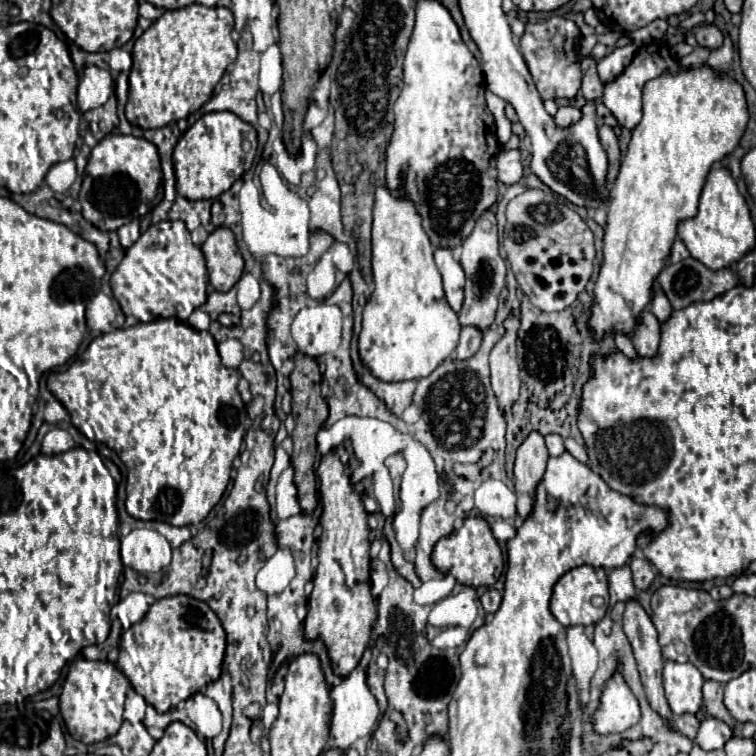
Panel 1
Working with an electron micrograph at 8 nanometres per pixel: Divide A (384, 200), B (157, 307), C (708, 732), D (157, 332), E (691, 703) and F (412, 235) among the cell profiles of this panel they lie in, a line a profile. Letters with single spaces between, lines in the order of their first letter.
A F
B
C
D
E

